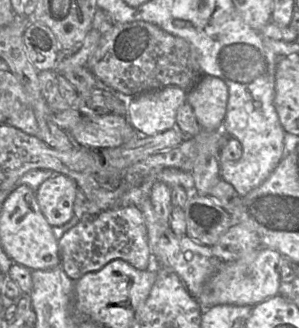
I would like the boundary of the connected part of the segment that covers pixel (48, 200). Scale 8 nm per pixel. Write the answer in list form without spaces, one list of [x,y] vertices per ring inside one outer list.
[[[55,174],[39,186],[35,196],[50,226],[61,227],[73,218],[78,190],[77,184],[62,174]]]

